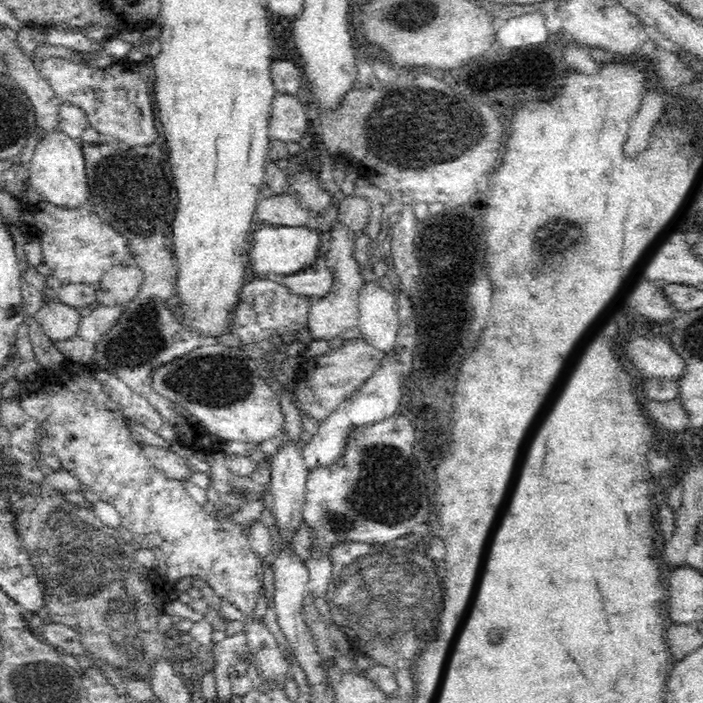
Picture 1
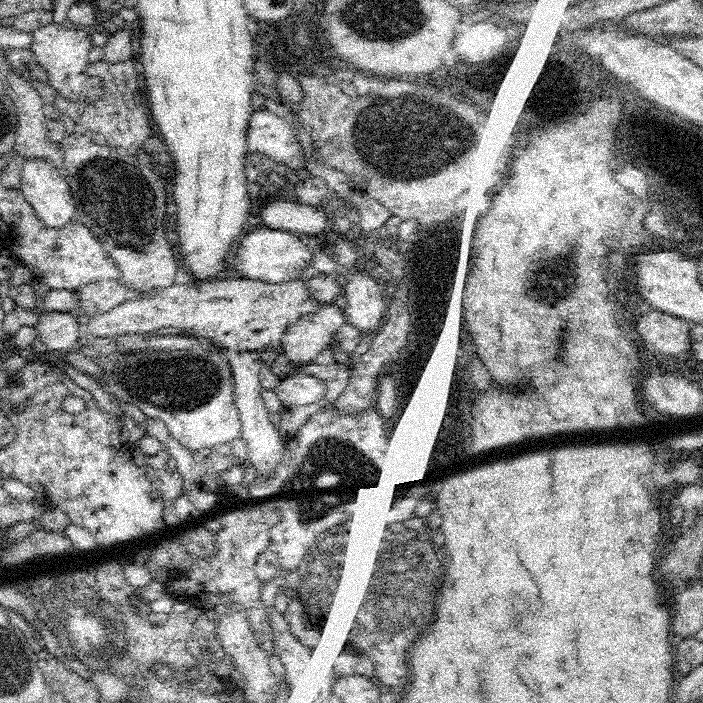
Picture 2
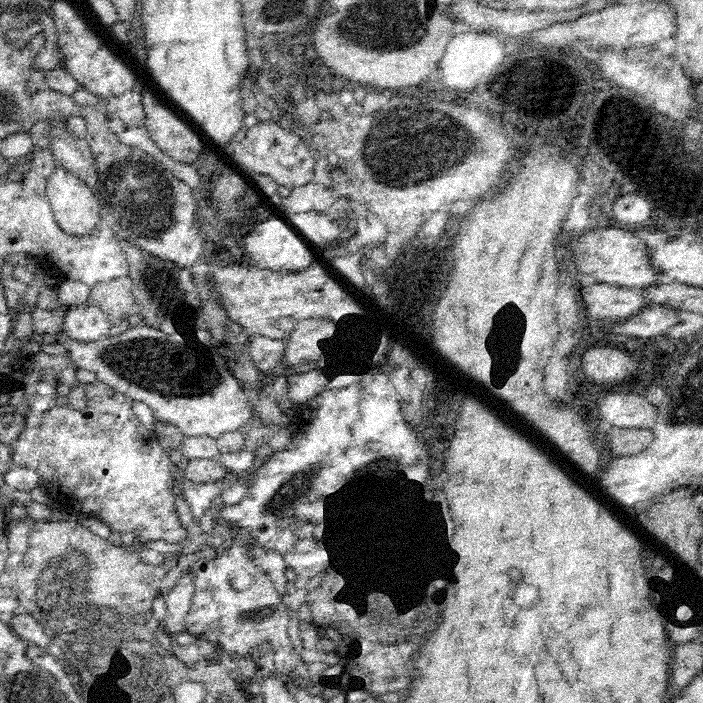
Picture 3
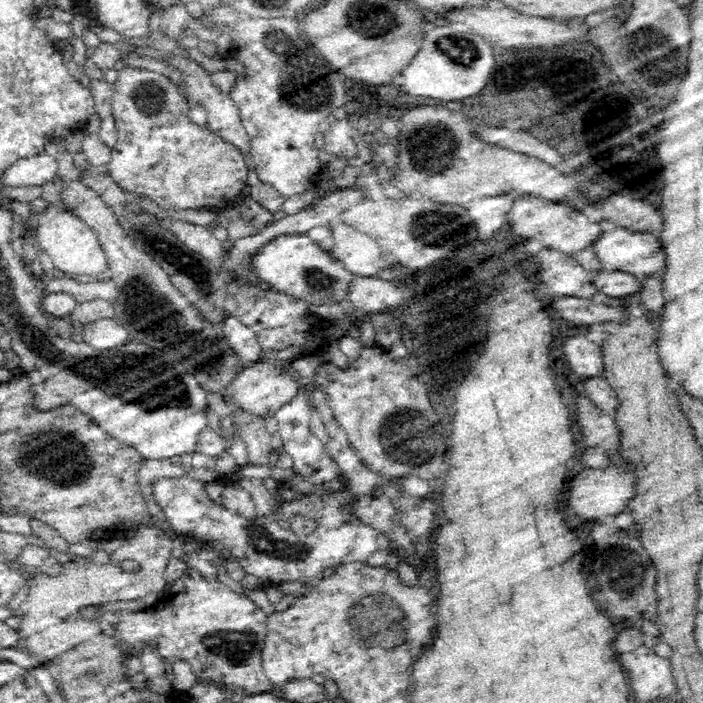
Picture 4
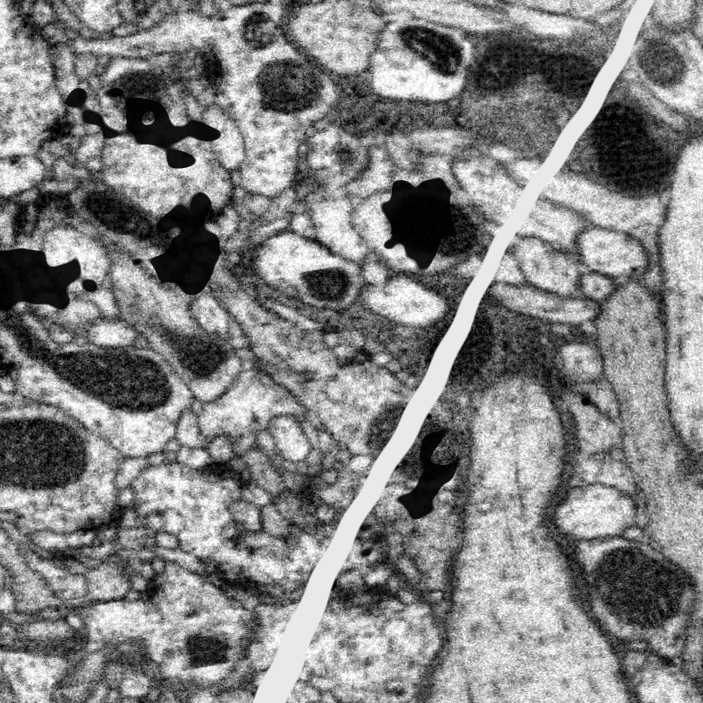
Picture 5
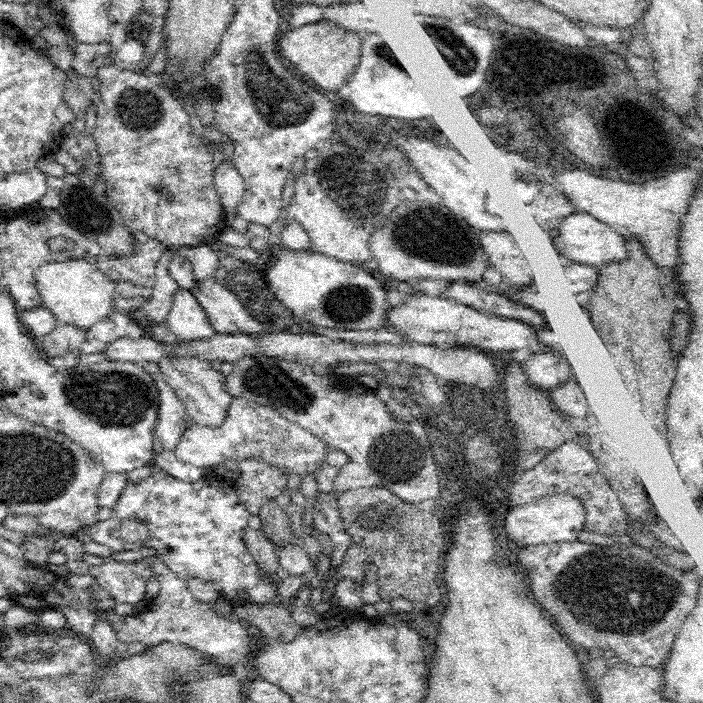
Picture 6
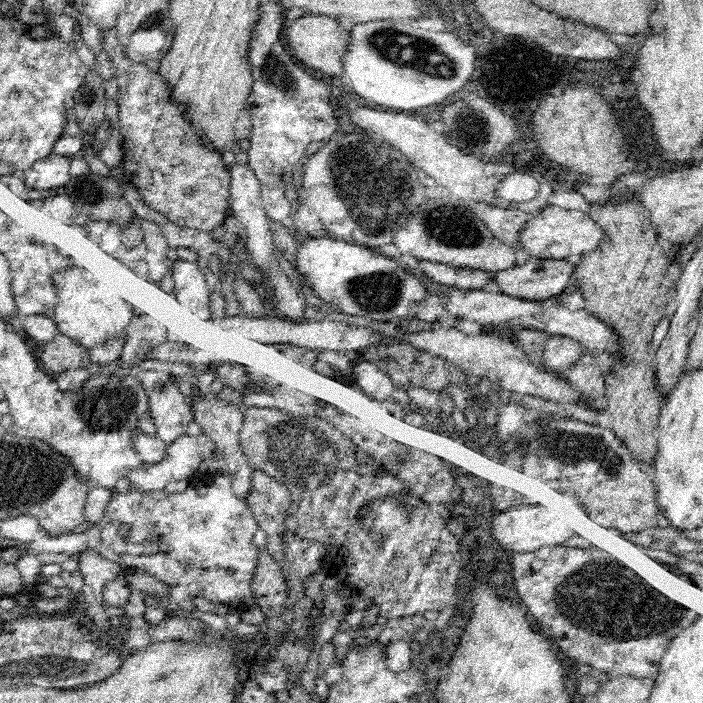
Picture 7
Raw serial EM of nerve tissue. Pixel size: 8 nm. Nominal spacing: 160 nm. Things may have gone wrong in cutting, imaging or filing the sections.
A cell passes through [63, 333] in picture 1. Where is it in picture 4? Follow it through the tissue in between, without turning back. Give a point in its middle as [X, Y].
[104, 334]

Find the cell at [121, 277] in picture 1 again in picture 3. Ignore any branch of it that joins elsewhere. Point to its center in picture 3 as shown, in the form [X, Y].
[115, 296]

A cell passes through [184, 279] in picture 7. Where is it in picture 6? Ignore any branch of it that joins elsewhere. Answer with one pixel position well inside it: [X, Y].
[188, 319]

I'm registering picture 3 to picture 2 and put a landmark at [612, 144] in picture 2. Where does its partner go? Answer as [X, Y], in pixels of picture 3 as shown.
[594, 137]

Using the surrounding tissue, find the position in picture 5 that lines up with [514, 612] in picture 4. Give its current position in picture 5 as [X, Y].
[525, 618]

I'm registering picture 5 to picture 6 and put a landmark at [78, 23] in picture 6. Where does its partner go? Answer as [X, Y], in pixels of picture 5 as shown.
[79, 11]

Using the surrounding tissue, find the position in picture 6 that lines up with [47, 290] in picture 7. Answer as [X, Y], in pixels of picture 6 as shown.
[39, 291]

